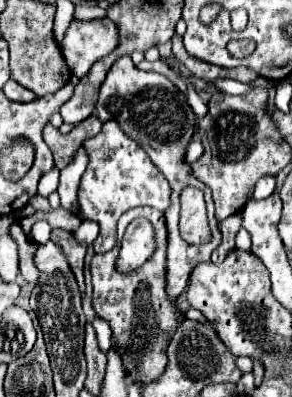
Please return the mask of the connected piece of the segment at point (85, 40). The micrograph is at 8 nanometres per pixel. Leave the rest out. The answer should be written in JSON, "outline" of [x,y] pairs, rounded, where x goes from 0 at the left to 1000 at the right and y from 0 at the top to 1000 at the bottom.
{"outline":[[[253,45],[212,96],[212,136],[226,156],[240,161],[247,181],[274,196],[308,176],[308,166],[336,146],[370,141],[397,116],[404,116],[404,65],[377,45],[336,45],[336,50],[301,50],[301,55]]]}

